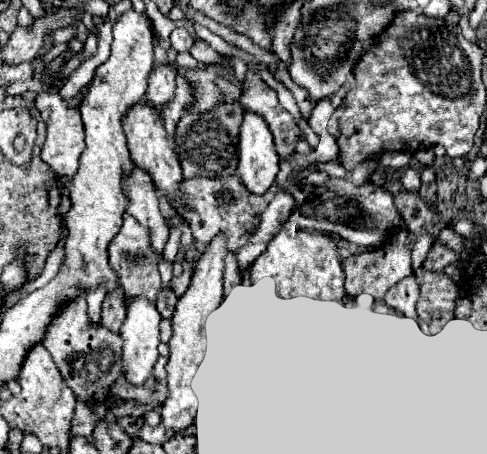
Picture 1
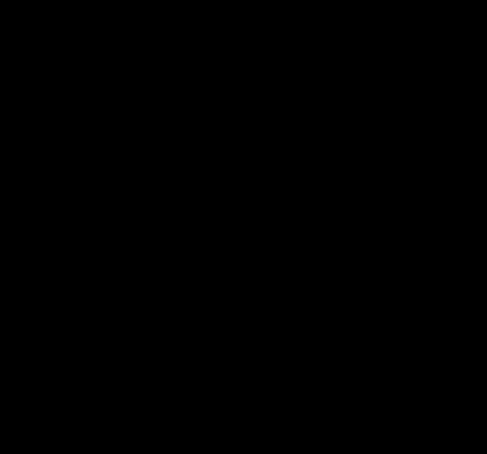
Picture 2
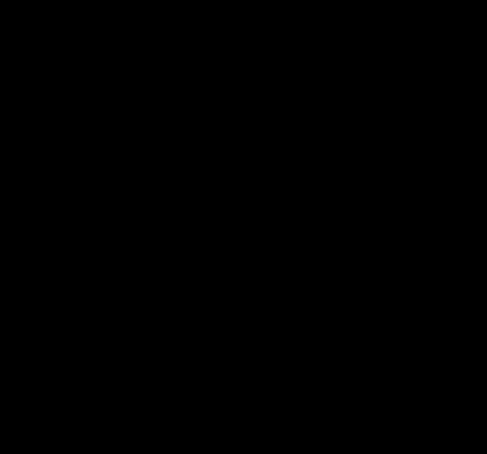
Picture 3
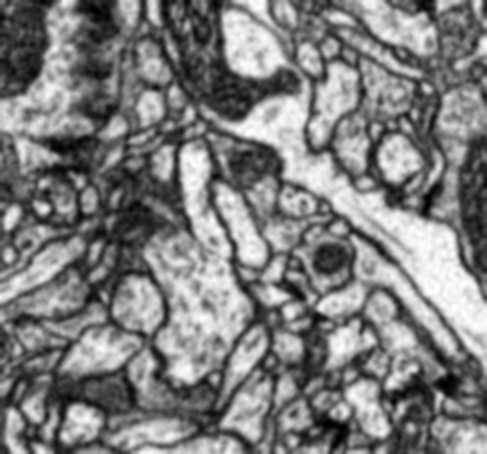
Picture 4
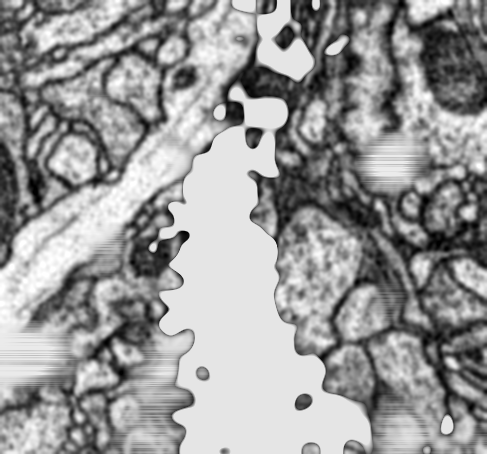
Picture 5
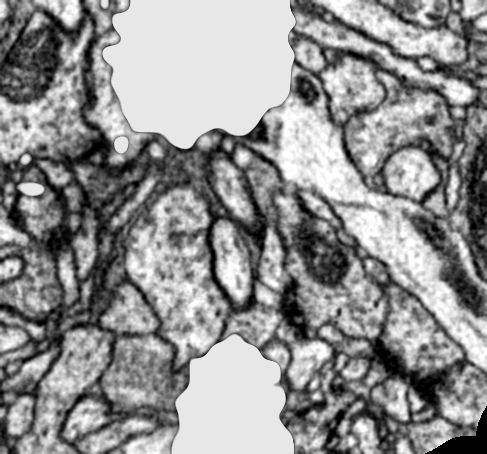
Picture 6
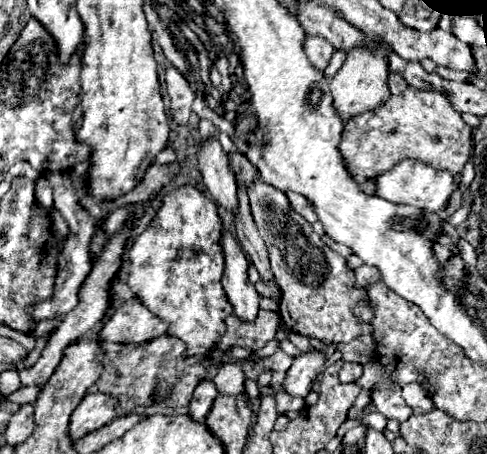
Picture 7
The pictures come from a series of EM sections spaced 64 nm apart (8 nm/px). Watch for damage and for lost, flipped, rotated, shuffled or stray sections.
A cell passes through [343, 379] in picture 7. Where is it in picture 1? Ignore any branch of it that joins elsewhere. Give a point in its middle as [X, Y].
[113, 309]

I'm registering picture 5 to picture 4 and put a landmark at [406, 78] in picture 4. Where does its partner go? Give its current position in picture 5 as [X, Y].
[58, 78]

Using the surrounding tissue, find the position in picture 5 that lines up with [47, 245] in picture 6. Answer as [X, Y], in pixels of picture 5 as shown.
[439, 256]

